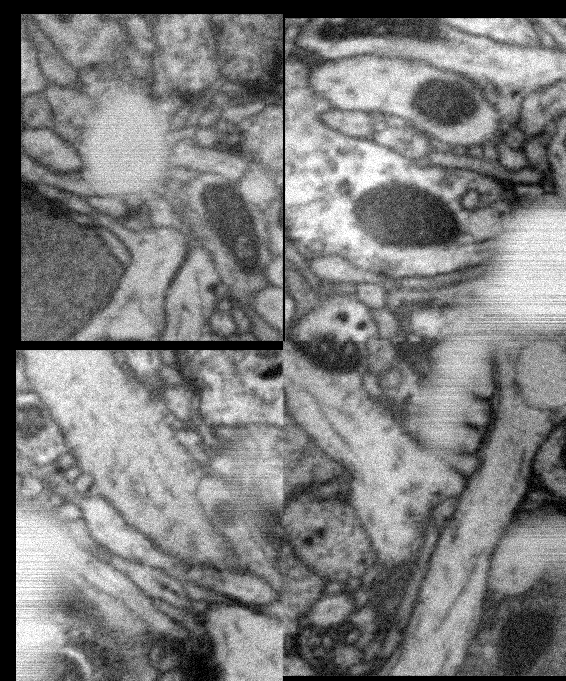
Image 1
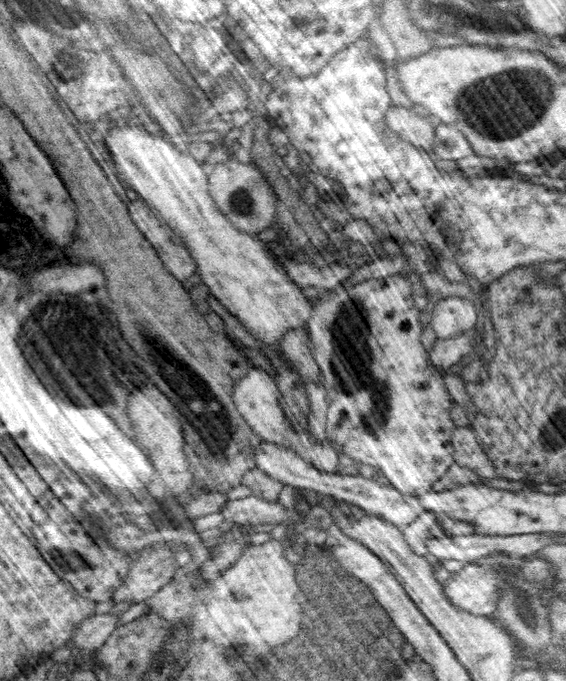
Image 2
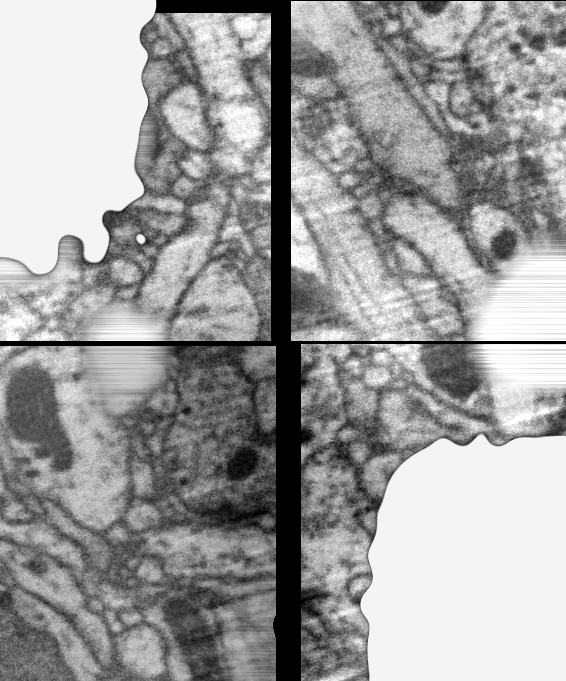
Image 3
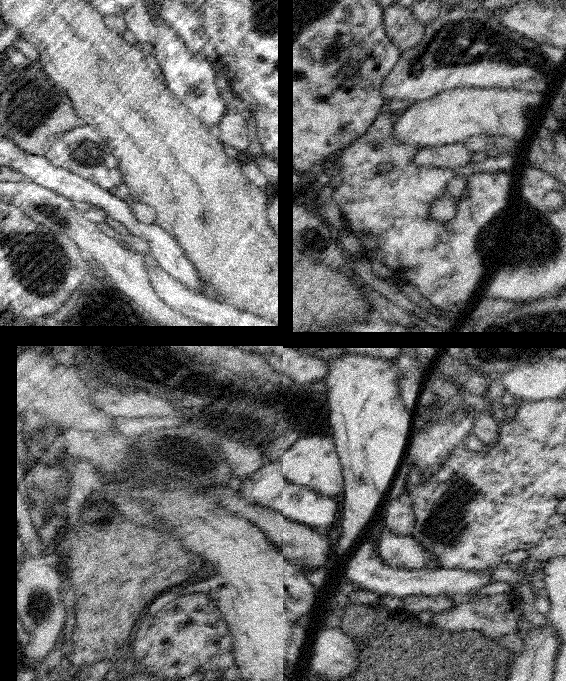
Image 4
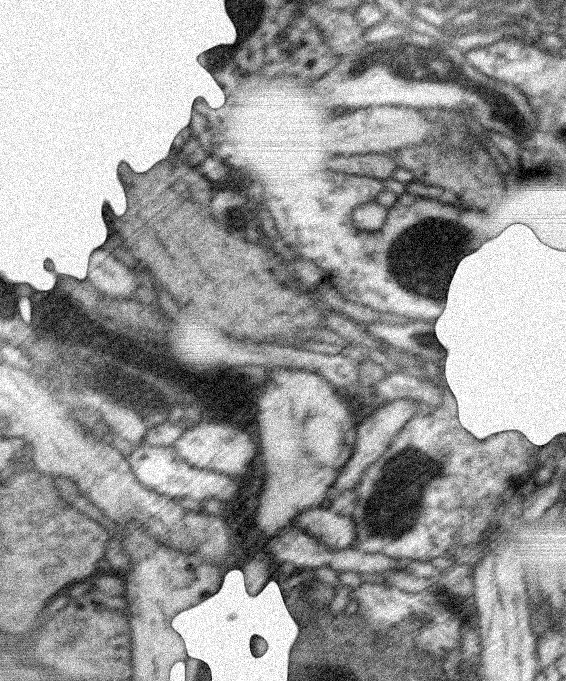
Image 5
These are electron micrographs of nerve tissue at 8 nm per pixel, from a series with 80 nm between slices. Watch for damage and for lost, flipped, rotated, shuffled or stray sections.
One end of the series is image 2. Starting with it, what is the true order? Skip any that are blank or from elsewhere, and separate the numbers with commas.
2, 3, 1, 4, 5

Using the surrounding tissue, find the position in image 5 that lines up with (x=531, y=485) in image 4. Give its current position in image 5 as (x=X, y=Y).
(x=483, y=465)

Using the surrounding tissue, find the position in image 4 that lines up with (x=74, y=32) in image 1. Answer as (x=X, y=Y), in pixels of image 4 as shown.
(x=438, y=437)

